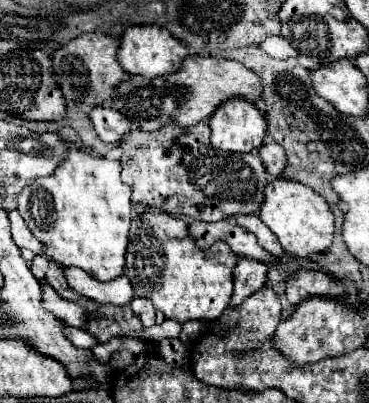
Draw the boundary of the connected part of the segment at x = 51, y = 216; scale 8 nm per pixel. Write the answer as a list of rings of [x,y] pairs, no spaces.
[[[65,141],[65,145],[69,147],[65,163],[59,163],[53,175],[29,181],[21,189],[21,195],[17,195],[17,211],[25,219],[31,233],[45,245],[45,251],[33,258],[31,271],[37,279],[42,279],[48,268],[48,260],[53,260],[61,267],[81,267],[99,281],[111,281],[123,273],[125,265],[125,249],[131,225],[131,187],[119,179],[121,167],[117,161],[95,157],[89,149],[79,149],[71,141]]]

